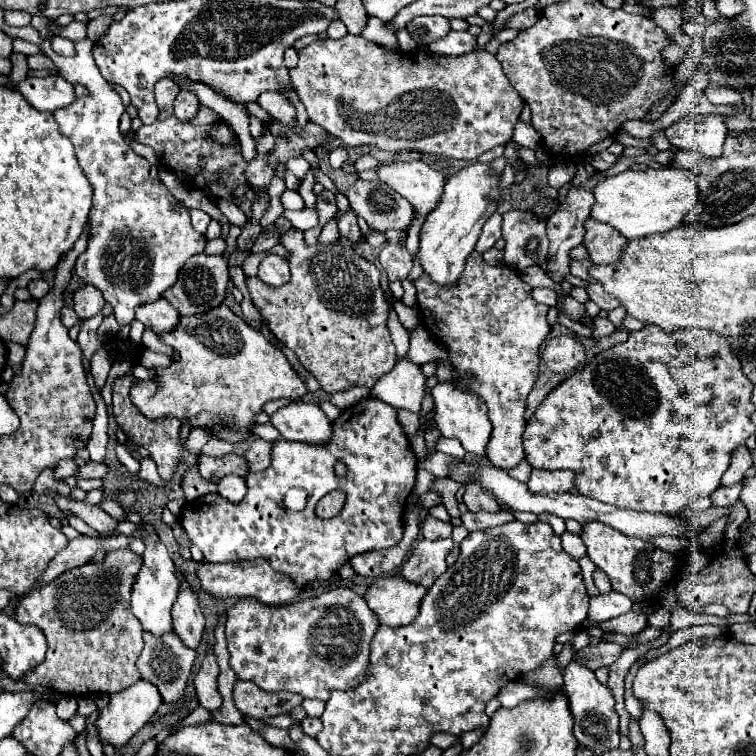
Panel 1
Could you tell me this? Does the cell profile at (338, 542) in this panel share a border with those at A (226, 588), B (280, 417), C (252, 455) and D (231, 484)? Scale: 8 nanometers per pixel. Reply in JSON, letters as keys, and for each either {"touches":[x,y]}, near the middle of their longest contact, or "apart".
{"A":{"touches":[255,559]},"B":{"touches":[311,443]},"C":{"touches":[270,462]},"D":{"touches":[231,501]}}

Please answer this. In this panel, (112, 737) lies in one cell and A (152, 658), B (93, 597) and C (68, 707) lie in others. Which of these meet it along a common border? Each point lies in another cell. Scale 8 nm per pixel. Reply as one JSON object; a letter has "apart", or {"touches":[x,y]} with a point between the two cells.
{"A":{"touches":[155,686]},"B":{"touches":[126,688]},"C":"apart"}

